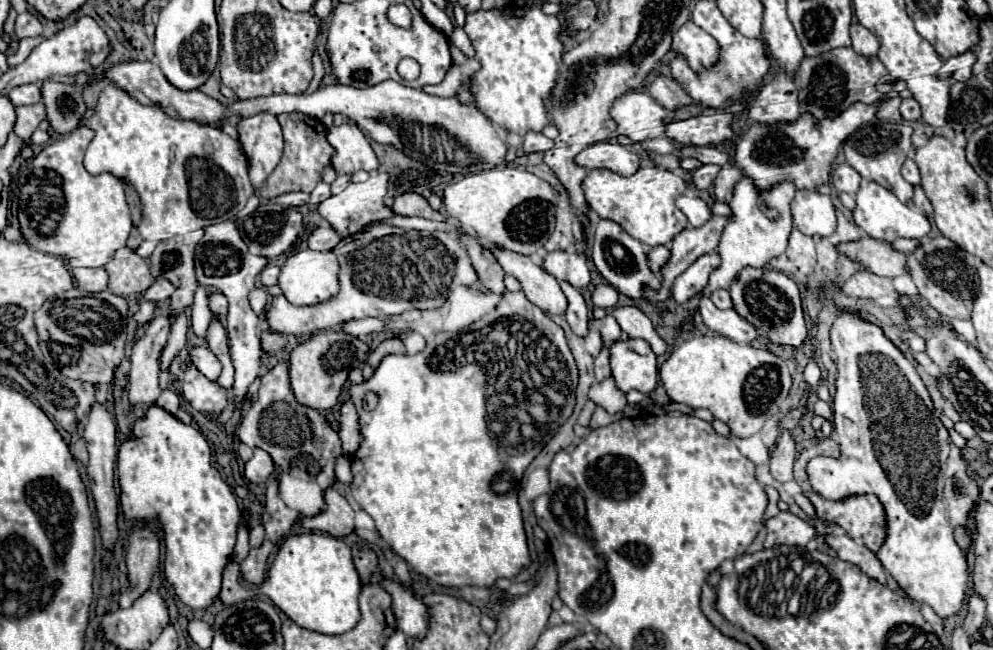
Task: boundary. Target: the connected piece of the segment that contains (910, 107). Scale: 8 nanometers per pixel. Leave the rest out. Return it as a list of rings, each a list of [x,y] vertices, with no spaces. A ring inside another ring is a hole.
[[[914,98],[902,100],[902,104],[900,104],[900,114],[902,114],[904,120],[910,120],[910,122],[920,120],[920,116],[922,116],[922,112],[920,112],[920,104],[918,104]]]

